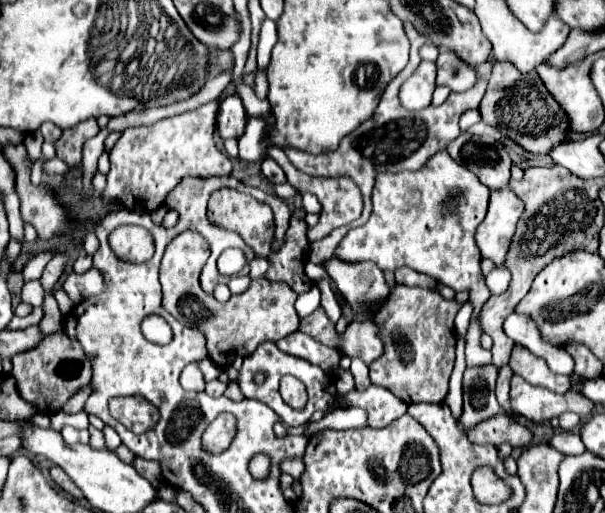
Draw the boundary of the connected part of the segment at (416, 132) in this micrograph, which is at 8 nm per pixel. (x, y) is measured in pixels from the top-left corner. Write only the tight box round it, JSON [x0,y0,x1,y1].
[287,22,487,264]

